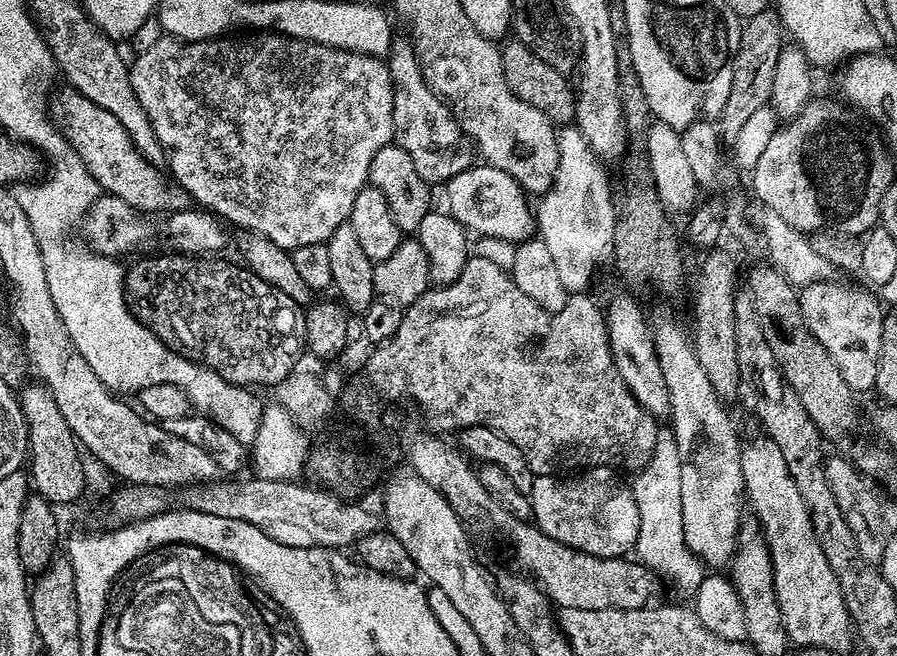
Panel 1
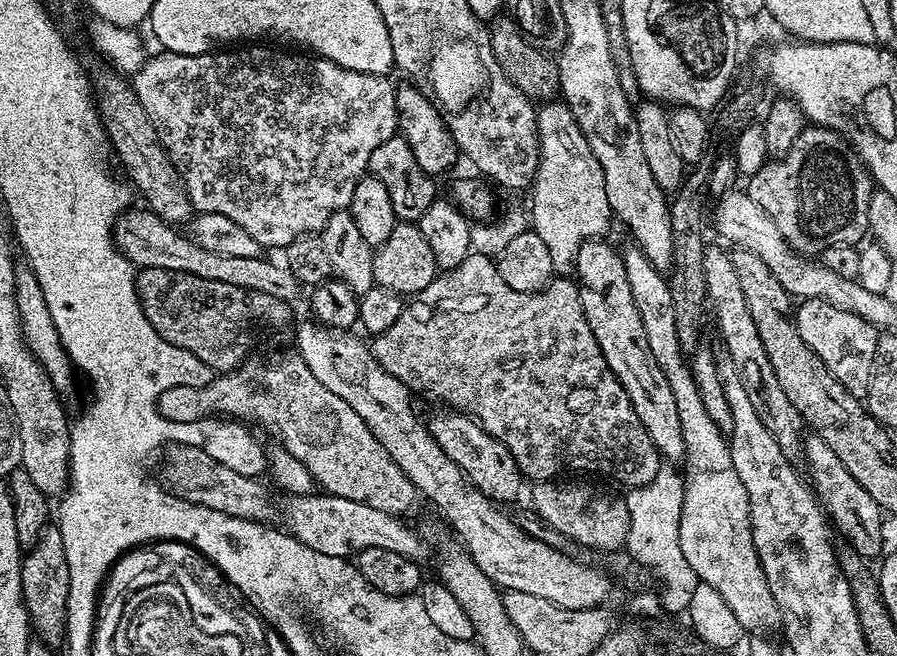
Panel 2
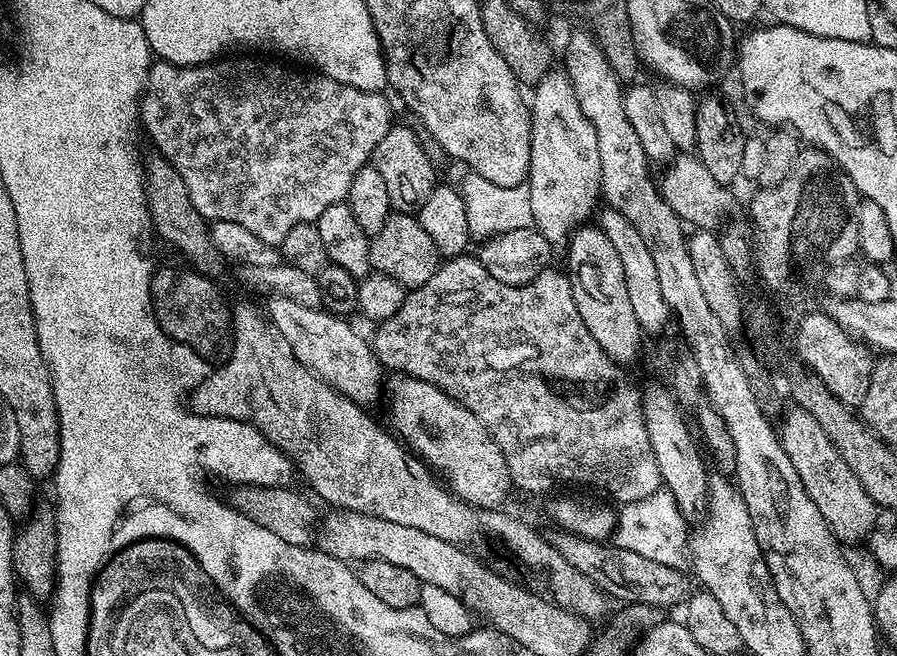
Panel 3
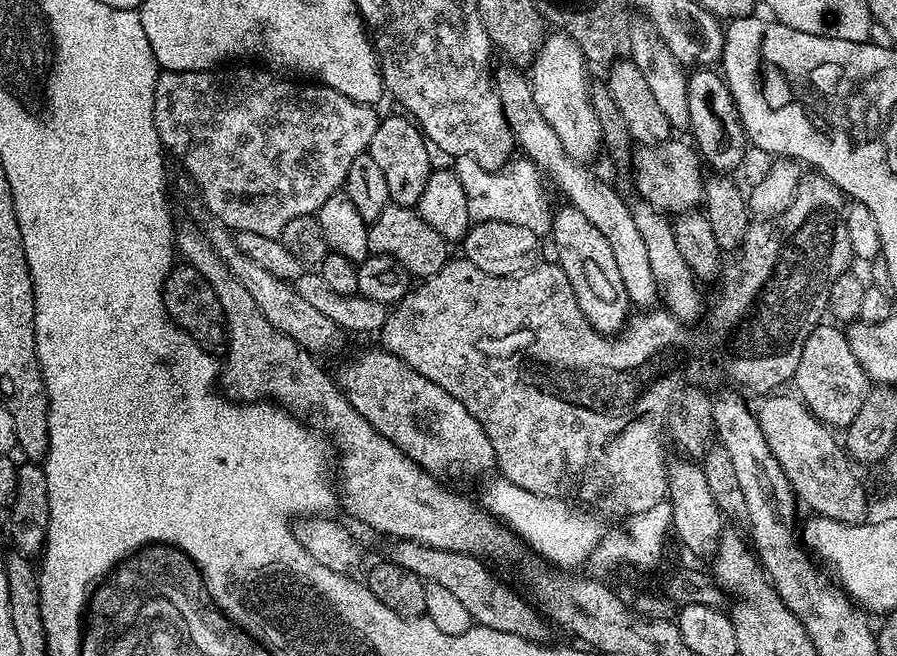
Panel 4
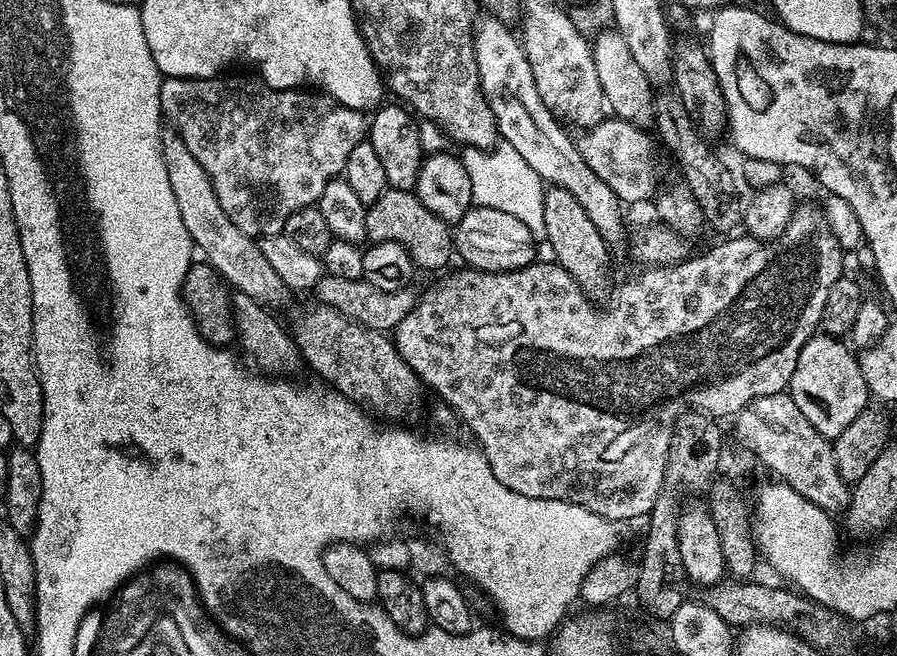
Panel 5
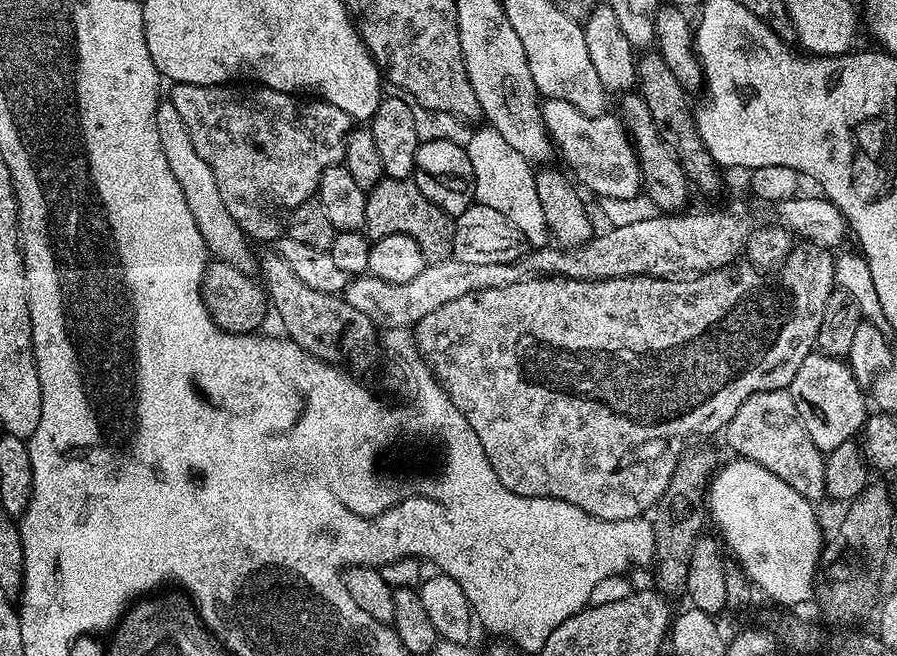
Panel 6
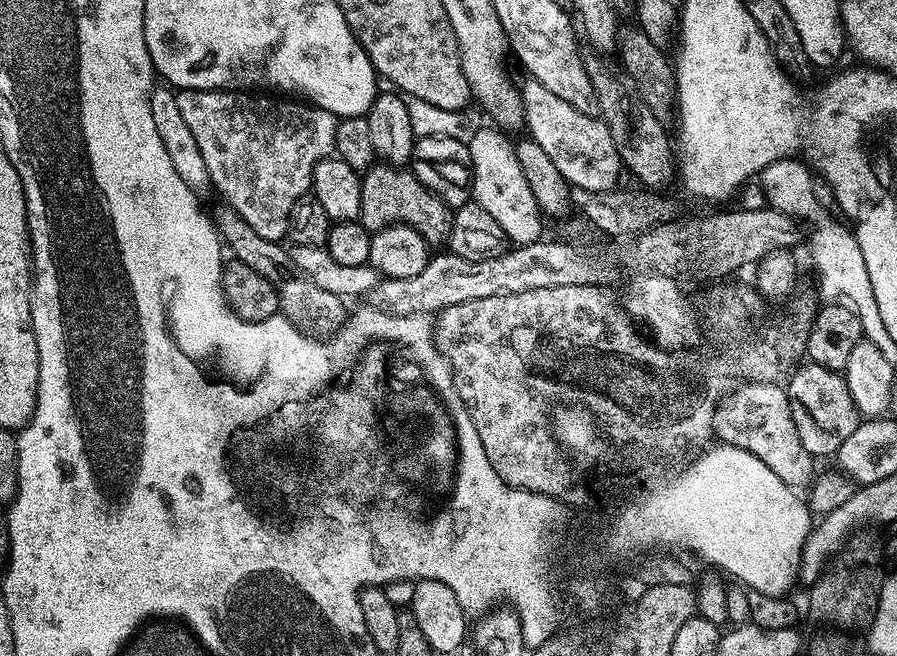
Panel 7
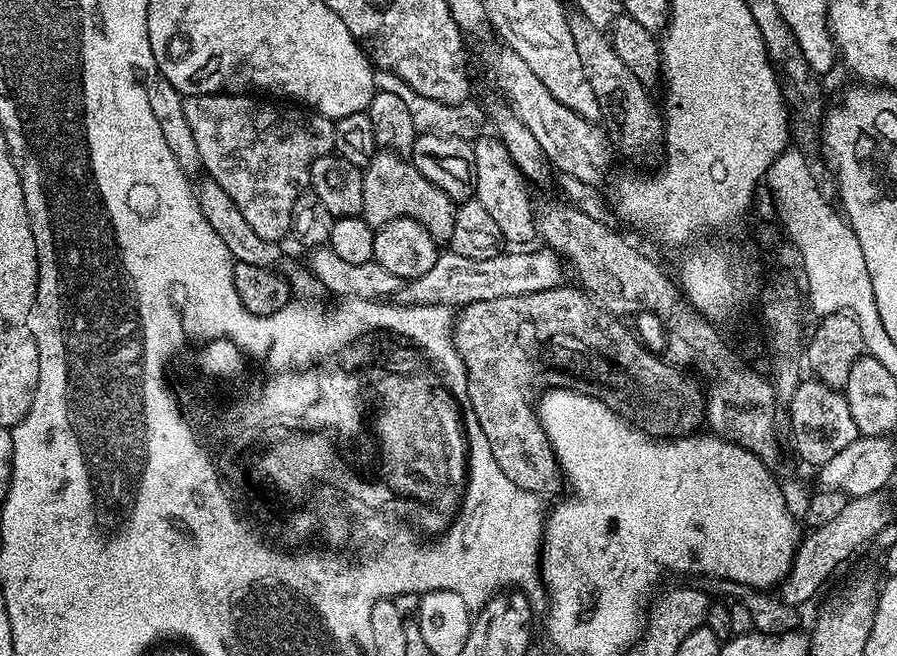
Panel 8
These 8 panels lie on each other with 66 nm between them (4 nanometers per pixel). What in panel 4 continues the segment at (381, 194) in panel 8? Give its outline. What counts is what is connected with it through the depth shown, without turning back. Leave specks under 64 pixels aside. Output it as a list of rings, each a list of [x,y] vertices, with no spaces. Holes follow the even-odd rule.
[[[389,202],[386,210],[382,210],[382,214],[378,214],[378,218],[368,225],[369,253],[386,254],[394,258],[413,278],[427,278],[438,274],[438,270],[442,270],[442,266],[450,259],[448,248],[450,248],[449,241],[444,240],[442,234],[438,234],[438,230],[434,230],[434,226],[430,226],[430,222],[426,222],[426,218],[422,218],[416,208],[407,208],[401,204]]]

